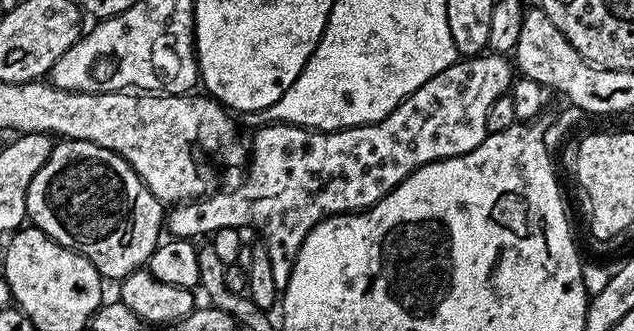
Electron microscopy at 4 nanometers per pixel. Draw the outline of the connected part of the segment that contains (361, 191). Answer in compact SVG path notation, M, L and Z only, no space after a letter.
M481 54L457 59L455 64L442 70L442 74L434 74L377 124L318 132L315 128L299 128L293 124L265 123L265 128L258 129L252 136L250 159L247 161L248 177L241 182L240 188L233 192L220 192L217 196L208 194L173 207L166 216L167 231L176 238L197 238L203 232L211 234L223 228L247 230L252 227L258 235L264 236L260 238L270 258L274 286L283 290L288 285L296 255L306 234L314 230L318 221L325 220L327 216L369 208L390 194L394 186L401 184L407 176L414 174L416 168L435 160L461 156L477 148L489 133L484 123L490 106L494 106L494 102L498 102L498 98L505 95L513 83L514 68L507 55Z

